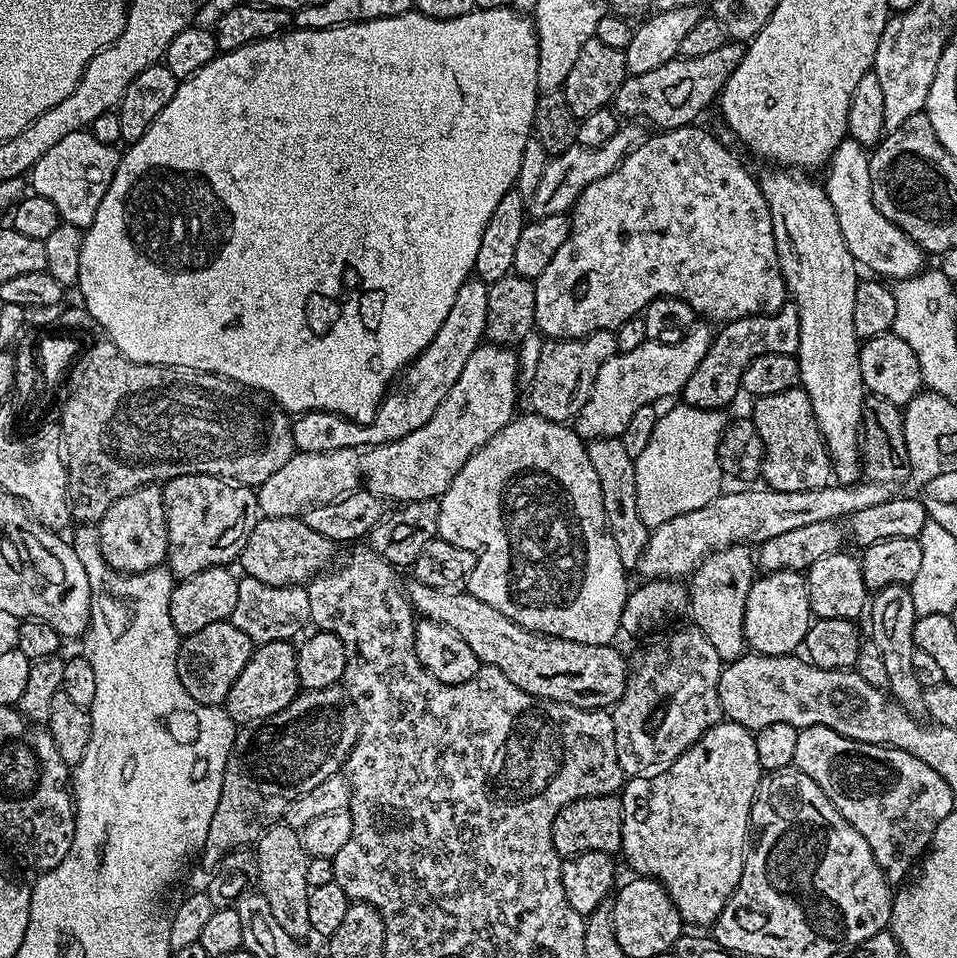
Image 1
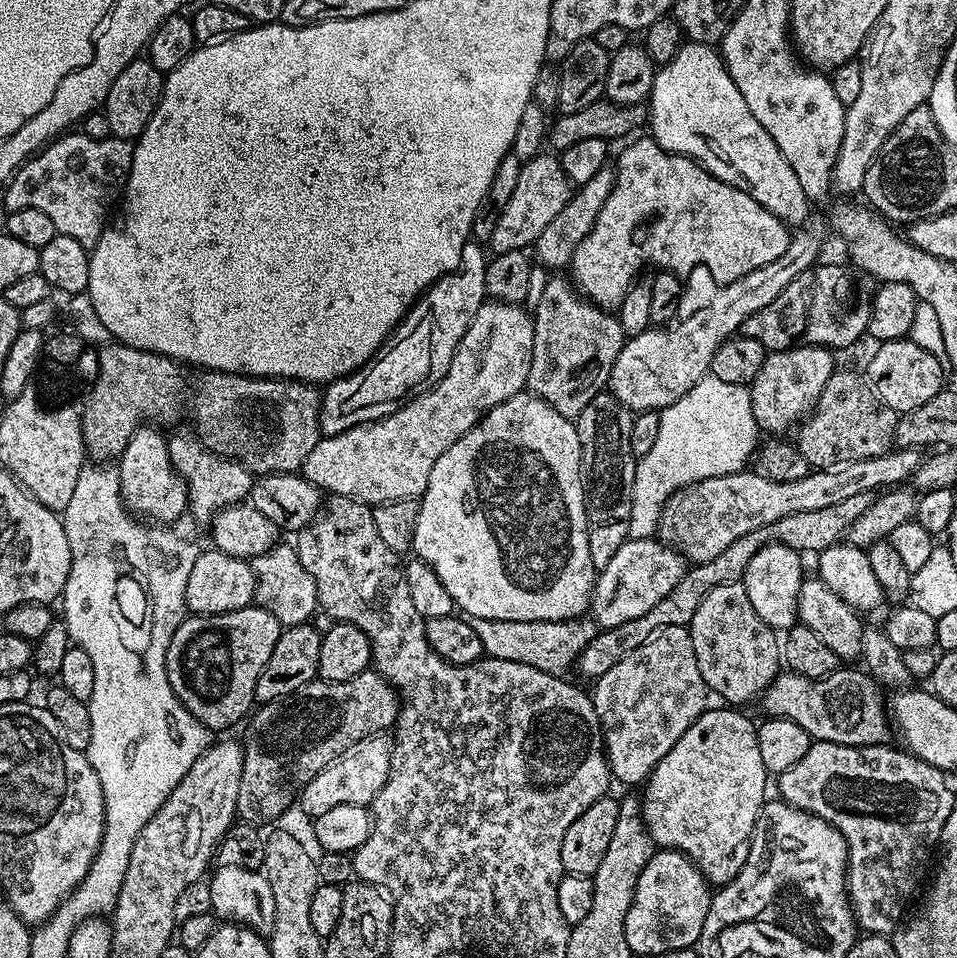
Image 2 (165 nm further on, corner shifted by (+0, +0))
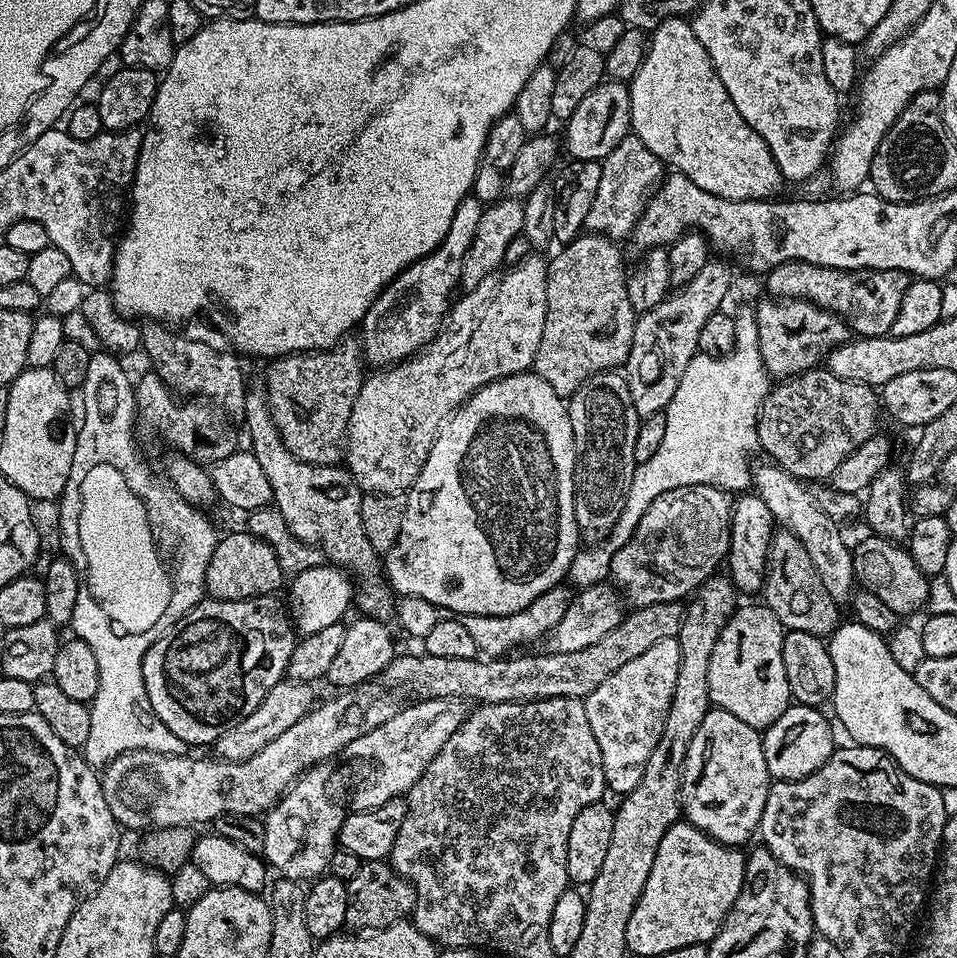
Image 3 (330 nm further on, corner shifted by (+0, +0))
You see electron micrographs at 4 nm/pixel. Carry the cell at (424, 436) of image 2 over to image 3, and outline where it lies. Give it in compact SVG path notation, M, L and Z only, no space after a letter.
M508 266L503 270L491 272L489 276L484 276L478 286L467 289L463 293L464 297L457 299L451 305L450 311L436 336L423 350L416 353L415 356L401 360L399 364L393 364L385 367L367 377L364 385L360 387L358 398L354 402L354 410L350 414L348 423L348 434L346 437L346 467L352 473L352 479L360 485L365 493L369 492L402 492L407 493L412 487L412 483L418 478L426 458L430 454L430 446L434 446L436 436L440 432L440 425L460 407L461 404L472 397L482 386L494 382L498 378L513 376L519 372L529 371L535 365L536 355L538 354L538 342L542 342L542 326L546 326L546 286L548 285L547 267L524 268L528 266Z

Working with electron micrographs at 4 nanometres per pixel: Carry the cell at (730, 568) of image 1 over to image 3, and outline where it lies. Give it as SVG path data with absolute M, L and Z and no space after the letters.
M763 603L737 607L726 626L722 626L722 634L718 634L718 642L714 642L714 654L710 654L709 701L715 707L734 714L734 718L746 722L746 726L757 730L766 729L778 722L778 718L786 714L789 704L793 703L790 682L786 678L786 662L782 662L785 631L775 614Z

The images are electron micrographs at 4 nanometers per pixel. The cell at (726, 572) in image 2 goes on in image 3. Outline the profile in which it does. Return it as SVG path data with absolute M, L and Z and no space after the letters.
M658 602L654 606L633 607L625 615L610 634L606 634L594 646L586 646L583 650L570 650L570 654L558 654L541 650L537 656L518 656L522 654L512 654L507 658L434 658L427 654L420 656L404 656L397 654L386 666L382 673L382 680L385 685L397 686L396 684L408 684L412 692L417 692L417 697L426 700L437 700L438 698L455 698L465 702L479 702L480 704L501 704L511 700L523 702L525 700L545 700L546 698L574 698L575 700L588 696L614 670L619 670L621 666L626 666L626 662L638 658L638 654L643 654L645 650L650 650L654 642L662 642L662 638L677 638L682 630L684 621L685 605L680 602Z

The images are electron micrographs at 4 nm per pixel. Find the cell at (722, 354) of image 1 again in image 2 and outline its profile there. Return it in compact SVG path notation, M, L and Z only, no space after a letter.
M817 263L798 274L770 306L762 306L758 314L750 314L742 329L743 335L762 342L766 350L773 352L795 348L799 344L839 350L865 339L878 281L851 263L824 263Z

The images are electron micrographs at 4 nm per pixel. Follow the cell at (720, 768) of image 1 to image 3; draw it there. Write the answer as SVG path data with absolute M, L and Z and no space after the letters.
M715 706L709 707L706 718L702 718L702 726L698 726L698 734L694 734L690 742L690 750L686 750L684 772L680 775L680 807L683 819L719 844L744 846L751 836L757 835L762 810L766 806L769 783L761 733L746 726L746 722L734 718L734 714Z

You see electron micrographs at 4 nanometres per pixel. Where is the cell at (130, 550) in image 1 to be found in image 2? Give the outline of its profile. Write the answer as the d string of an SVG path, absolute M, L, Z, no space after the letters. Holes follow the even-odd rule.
M141 426L130 438L118 457L120 497L129 512L148 522L175 525L180 515L188 512L188 486L170 462L165 433L156 426ZM120 463L120 464L119 464Z

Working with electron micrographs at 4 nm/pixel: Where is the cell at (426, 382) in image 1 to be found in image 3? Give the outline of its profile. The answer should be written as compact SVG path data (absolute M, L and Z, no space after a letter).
M465 196L454 214L454 222L450 222L444 241L431 254L399 272L380 291L380 297L370 306L362 321L362 356L369 365L399 364L401 360L415 356L435 338L450 311L454 300L452 291L457 291L466 250L470 250L470 242L474 242L474 233L478 230L478 222L482 222L484 209L485 205L475 196Z

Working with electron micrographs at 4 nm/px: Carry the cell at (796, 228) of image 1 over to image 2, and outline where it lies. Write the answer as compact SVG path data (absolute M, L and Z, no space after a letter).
M681 43L678 54L674 54L670 62L659 65L646 101L646 124L652 127L651 139L656 140L662 150L697 160L714 178L750 194L754 202L766 206L782 223L795 226L807 218L810 201L794 170L790 170L790 162L782 158L782 150L774 146L774 138L762 130L762 122L758 122L750 106L746 106L746 98L742 98L738 86L734 86L734 78L730 78L724 68L724 57L713 45Z

